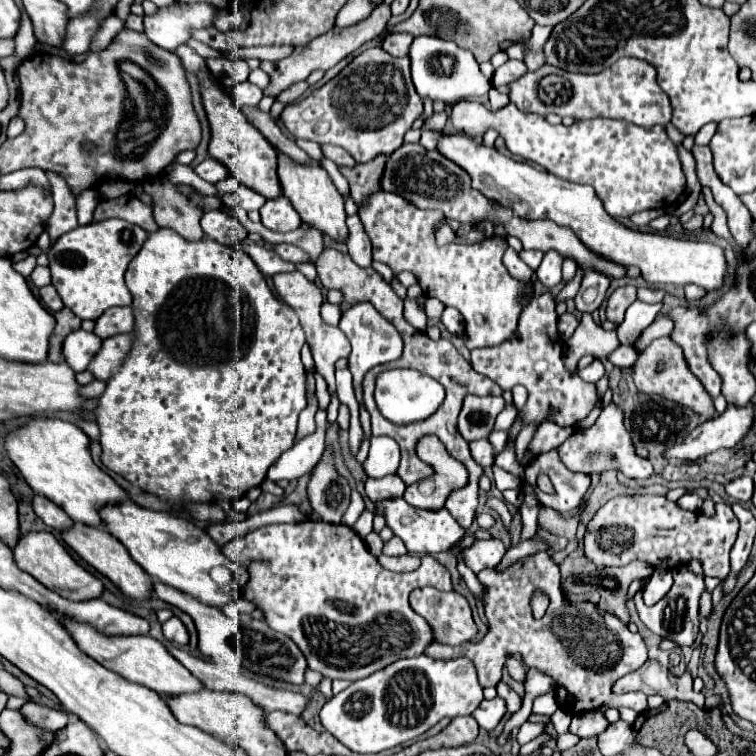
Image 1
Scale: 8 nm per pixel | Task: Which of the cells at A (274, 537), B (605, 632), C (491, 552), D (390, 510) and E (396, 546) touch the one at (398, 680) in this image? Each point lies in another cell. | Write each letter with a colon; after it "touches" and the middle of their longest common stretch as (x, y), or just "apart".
A: touches (386, 665)
B: touches (456, 657)
C: apart
D: apart
E: apart

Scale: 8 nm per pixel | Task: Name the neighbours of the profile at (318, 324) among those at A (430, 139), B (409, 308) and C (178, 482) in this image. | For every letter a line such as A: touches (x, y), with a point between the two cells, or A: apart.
A: apart
B: apart
C: touches (291, 307)

